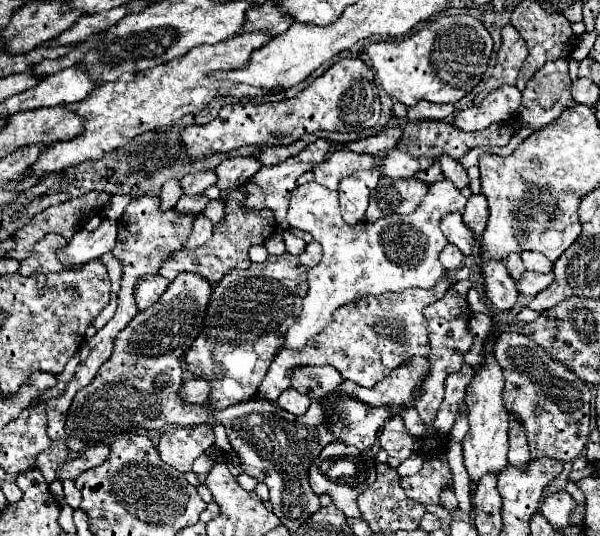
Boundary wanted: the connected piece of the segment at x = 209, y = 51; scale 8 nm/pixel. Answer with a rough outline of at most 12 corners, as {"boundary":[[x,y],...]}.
{"boundary":[[261,32],[123,74],[67,106],[83,132],[49,144],[31,178],[59,174],[217,96],[267,90],[209,74],[245,66]]}

